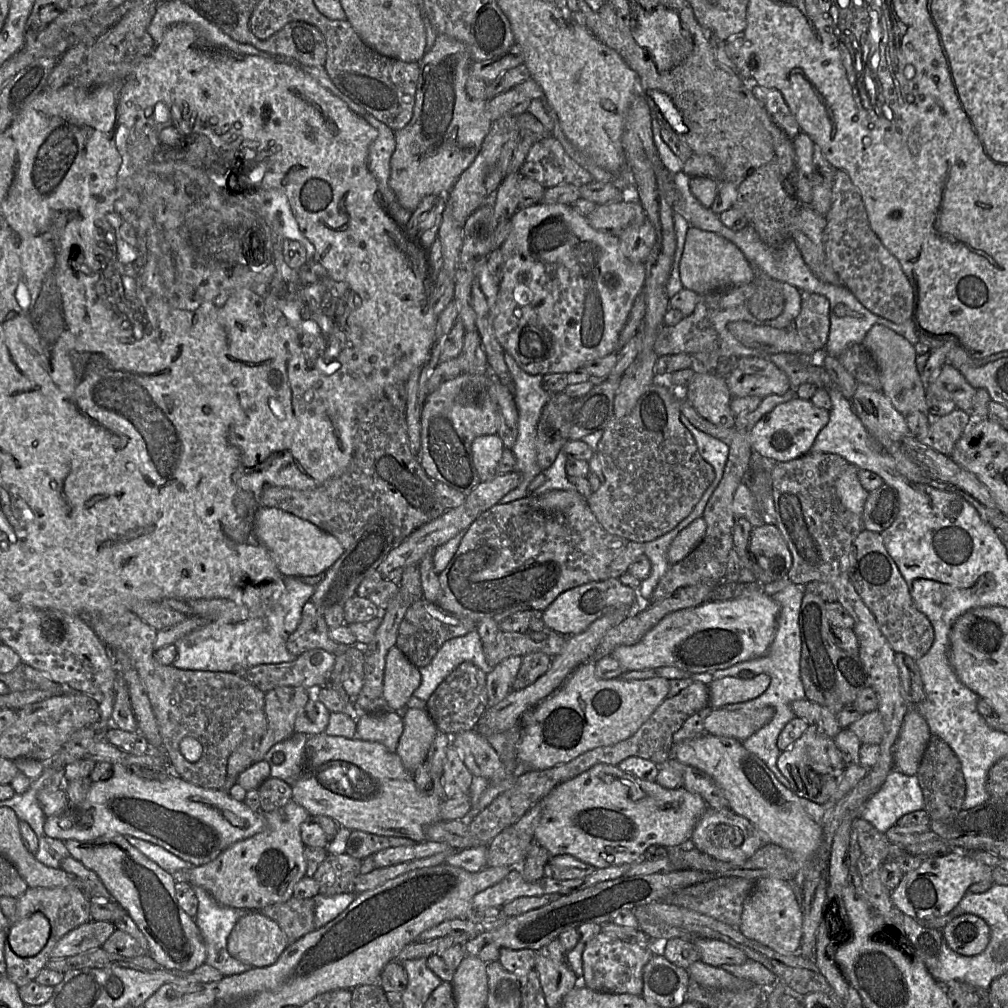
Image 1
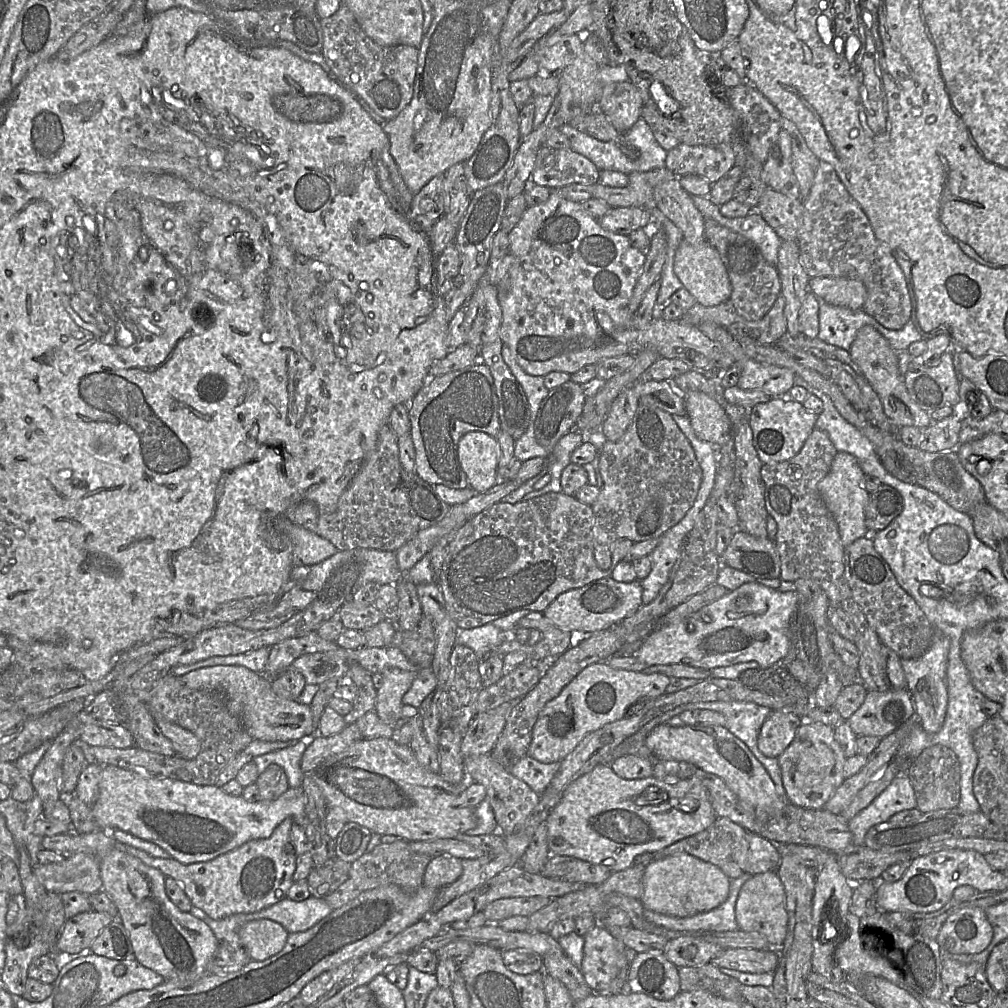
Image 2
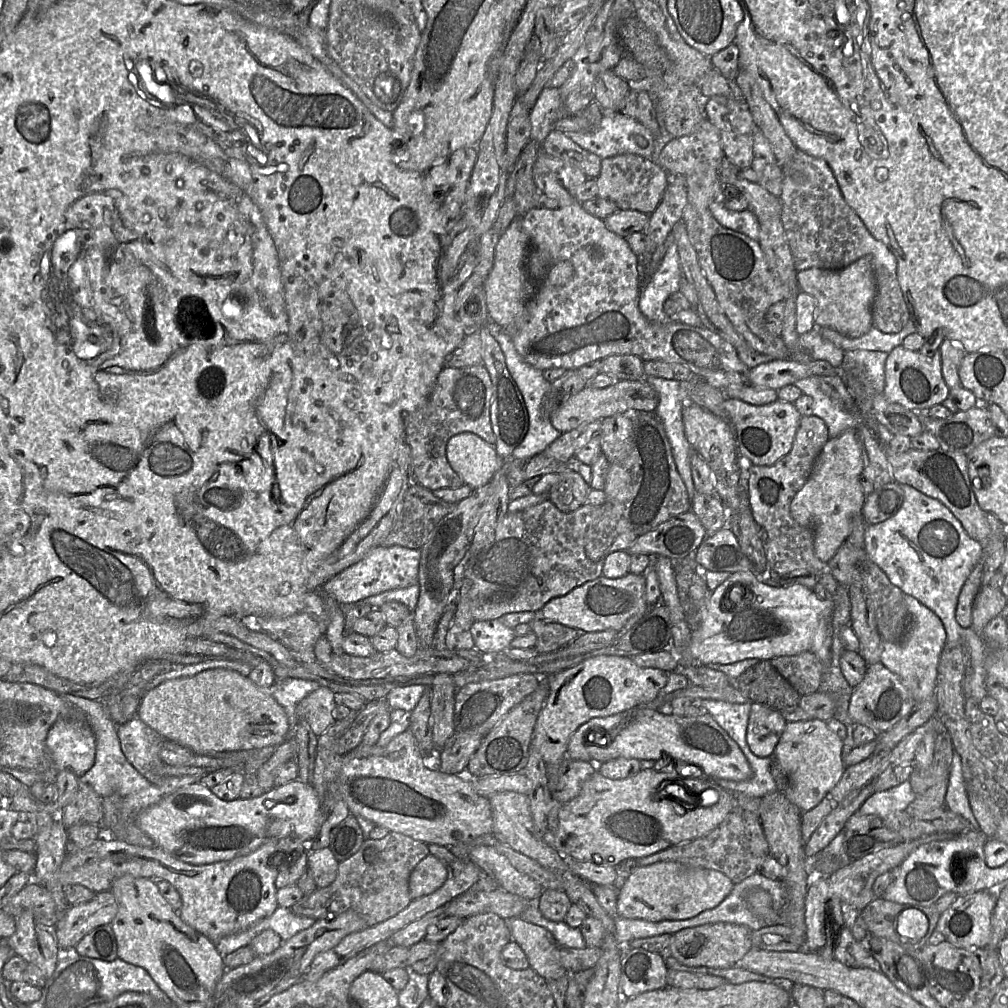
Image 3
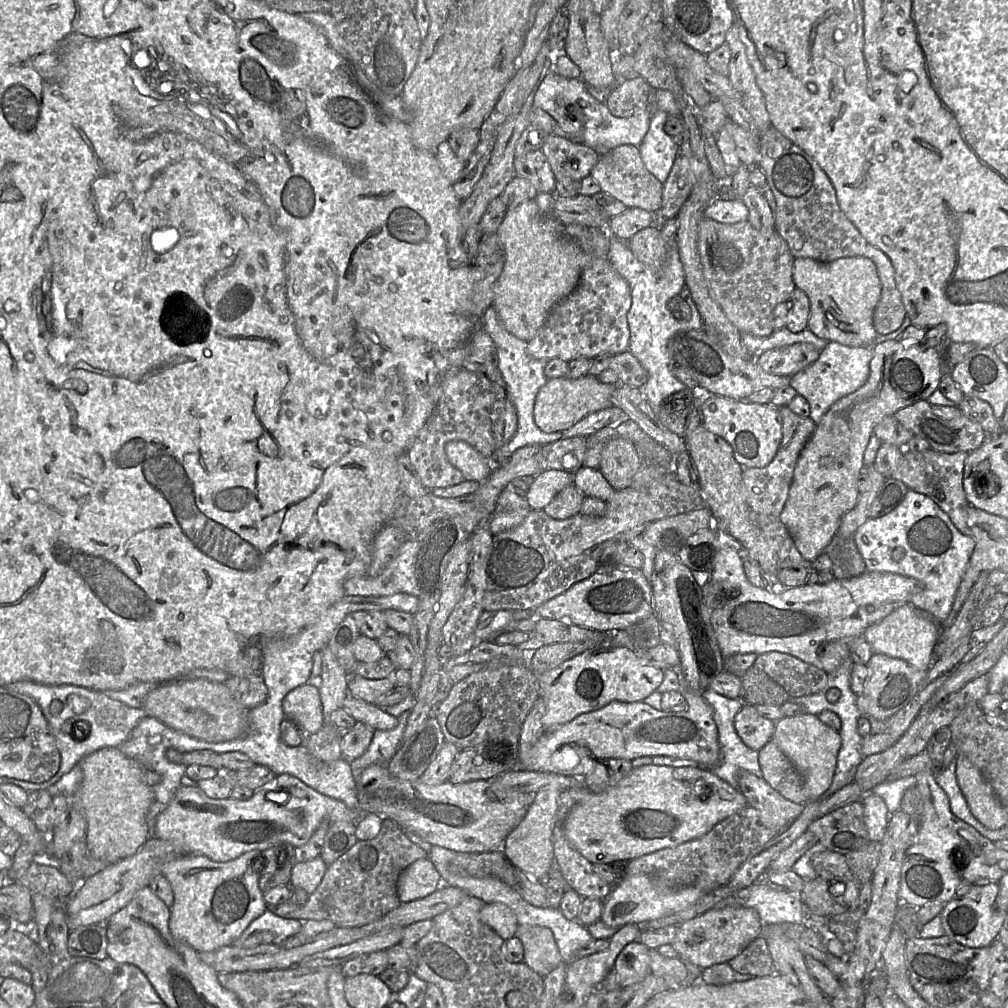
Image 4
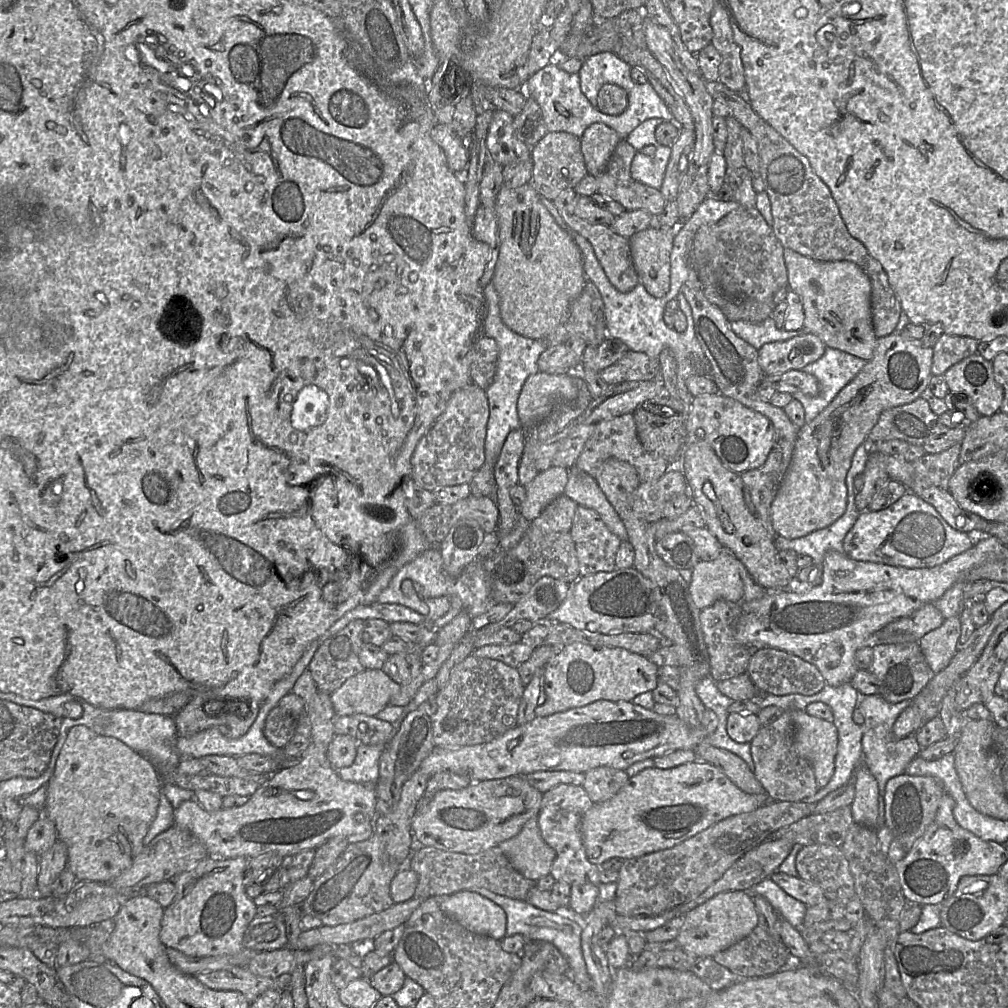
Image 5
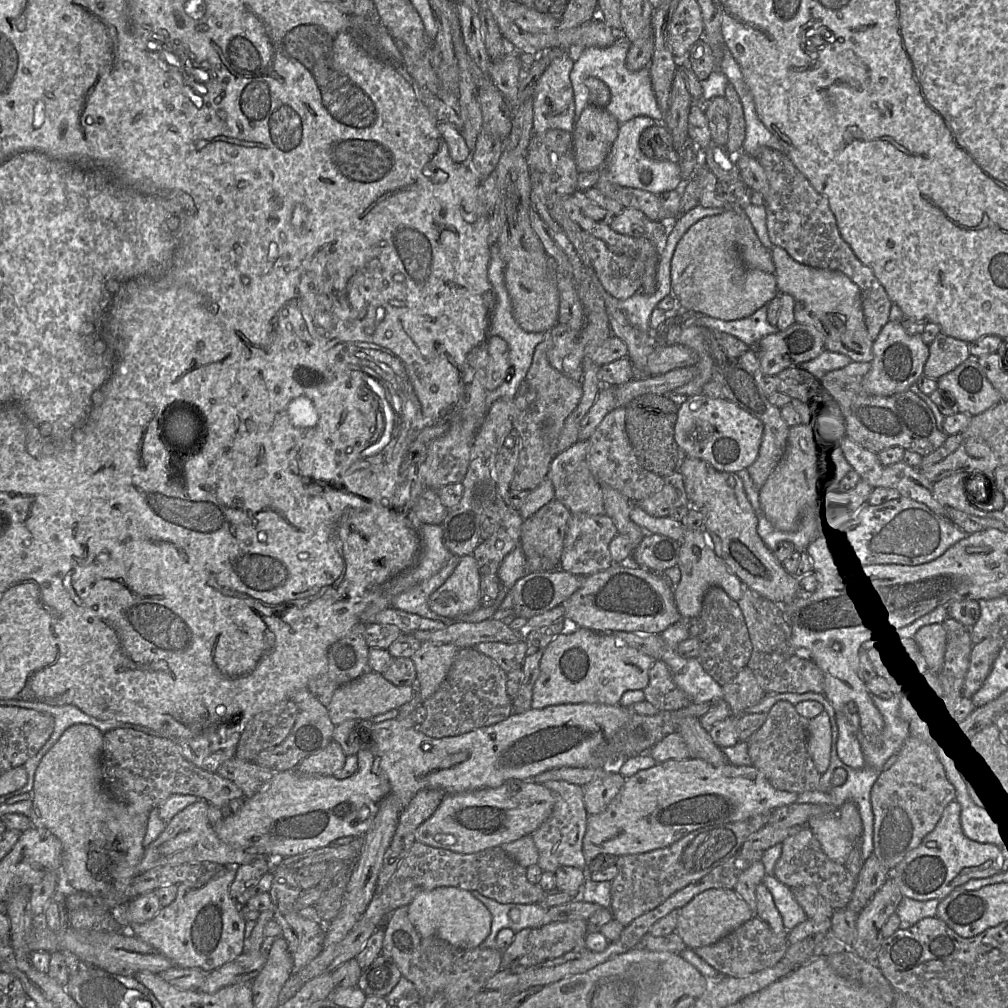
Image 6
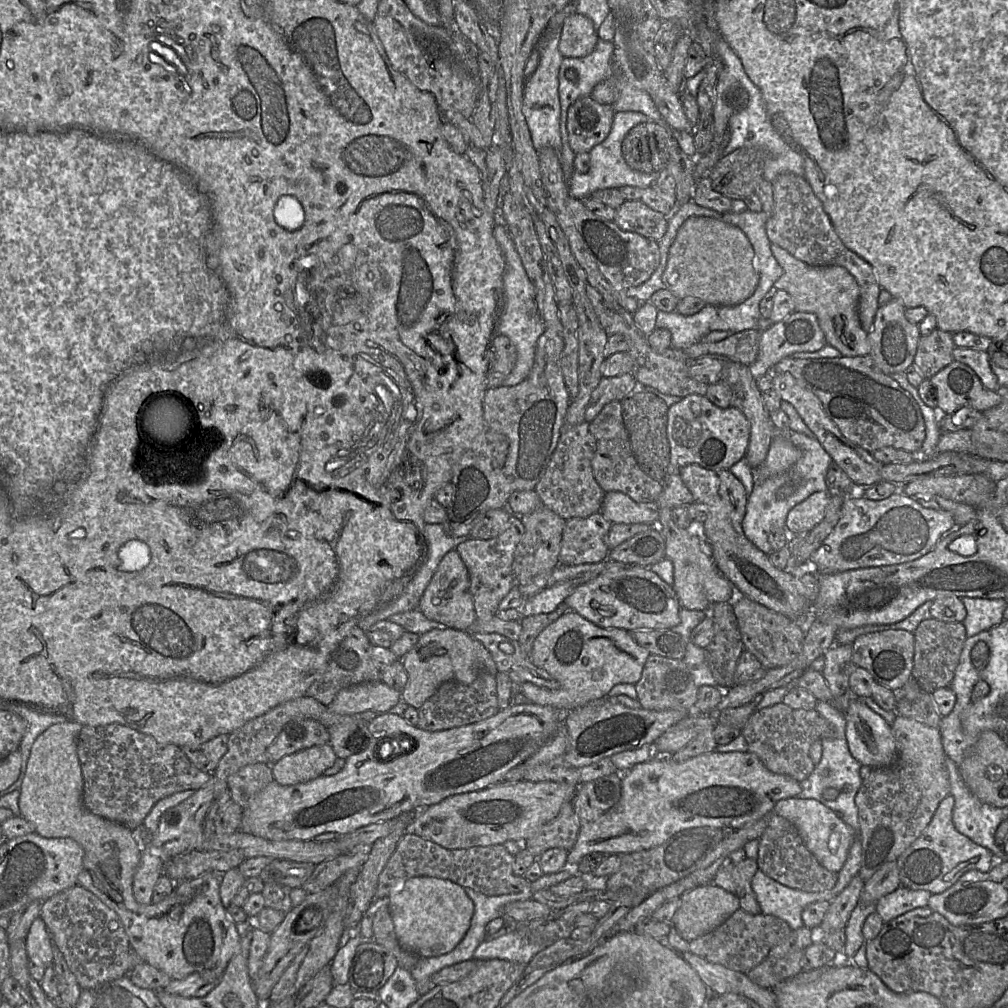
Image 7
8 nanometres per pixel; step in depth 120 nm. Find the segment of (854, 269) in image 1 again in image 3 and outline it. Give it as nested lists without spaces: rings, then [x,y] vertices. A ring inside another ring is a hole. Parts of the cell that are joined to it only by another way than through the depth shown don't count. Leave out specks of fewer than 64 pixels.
[[[797,149],[792,158],[784,164],[782,191],[779,196],[782,203],[781,221],[789,243],[797,271],[817,267],[840,270],[856,260],[868,256],[876,278],[877,292],[872,303],[872,324],[883,333],[899,332],[910,319],[899,281],[897,279],[897,262],[893,253],[881,241],[874,238],[855,211],[846,203],[833,171],[822,158],[817,158]]]

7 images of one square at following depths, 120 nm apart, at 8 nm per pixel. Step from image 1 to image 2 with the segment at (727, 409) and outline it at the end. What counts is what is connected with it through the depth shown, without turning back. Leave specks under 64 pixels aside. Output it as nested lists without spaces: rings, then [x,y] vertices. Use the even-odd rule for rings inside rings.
[[[693,391],[685,394],[685,410],[696,436],[717,449],[732,437],[732,423],[723,406],[709,395]]]

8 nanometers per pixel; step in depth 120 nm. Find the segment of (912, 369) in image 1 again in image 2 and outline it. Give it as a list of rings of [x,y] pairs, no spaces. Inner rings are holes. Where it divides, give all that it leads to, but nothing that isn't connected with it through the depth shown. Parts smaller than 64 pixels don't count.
[[[865,325],[858,331],[849,353],[878,394],[884,413],[893,425],[896,427],[915,426],[925,429],[933,422],[929,412],[921,409],[911,399],[905,386],[903,374],[913,359],[907,351],[899,354],[879,331],[870,325]]]

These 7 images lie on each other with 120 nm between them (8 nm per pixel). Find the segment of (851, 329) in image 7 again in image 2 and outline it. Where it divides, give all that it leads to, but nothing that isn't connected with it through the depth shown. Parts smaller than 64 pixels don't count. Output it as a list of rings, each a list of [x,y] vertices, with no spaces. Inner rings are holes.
[[[842,277],[810,278],[809,291],[826,303],[851,310],[863,309],[866,287],[856,279]]]

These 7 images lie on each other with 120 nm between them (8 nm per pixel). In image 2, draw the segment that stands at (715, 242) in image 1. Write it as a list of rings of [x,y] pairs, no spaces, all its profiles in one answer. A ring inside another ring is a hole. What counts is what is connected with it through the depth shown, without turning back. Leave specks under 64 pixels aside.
[[[683,239],[676,251],[674,271],[683,288],[688,290],[697,303],[702,306],[716,306],[730,298],[731,283],[727,269],[717,250],[709,245],[706,240],[688,242]]]

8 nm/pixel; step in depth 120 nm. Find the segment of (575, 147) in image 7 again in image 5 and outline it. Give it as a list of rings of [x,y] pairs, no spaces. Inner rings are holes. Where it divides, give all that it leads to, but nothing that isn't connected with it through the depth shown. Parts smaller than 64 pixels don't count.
[[[593,123],[585,129],[579,140],[587,172],[597,177],[605,170],[621,138],[607,125]]]

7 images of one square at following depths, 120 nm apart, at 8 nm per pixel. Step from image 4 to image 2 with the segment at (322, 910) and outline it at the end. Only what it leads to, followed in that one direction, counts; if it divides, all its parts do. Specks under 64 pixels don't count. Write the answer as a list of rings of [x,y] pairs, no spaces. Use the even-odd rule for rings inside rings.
[[[397,839],[392,843],[380,843],[371,852],[365,852],[351,863],[348,879],[334,892],[324,897],[333,909],[339,909],[357,898],[361,893],[386,884],[395,884],[404,890],[414,891],[423,885],[423,877],[432,857],[411,850],[409,841]]]

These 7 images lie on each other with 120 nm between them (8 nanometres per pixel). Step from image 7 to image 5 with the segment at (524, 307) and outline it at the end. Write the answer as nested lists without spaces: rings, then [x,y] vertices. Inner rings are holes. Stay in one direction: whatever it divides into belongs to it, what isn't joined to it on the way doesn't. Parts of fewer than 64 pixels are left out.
[[[492,281],[484,288],[484,295],[487,301],[484,334],[493,338],[499,348],[494,380],[485,390],[489,404],[485,459],[487,459],[487,462],[496,463],[509,432],[522,428],[517,411],[518,398],[525,381],[539,371],[538,359],[548,346],[545,340],[521,336],[503,323],[500,314],[499,296]]]

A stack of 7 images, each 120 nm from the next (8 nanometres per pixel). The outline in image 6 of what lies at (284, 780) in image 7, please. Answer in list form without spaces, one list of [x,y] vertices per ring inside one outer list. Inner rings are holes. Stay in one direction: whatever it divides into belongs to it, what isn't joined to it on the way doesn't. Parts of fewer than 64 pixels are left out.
[[[332,740],[325,748],[300,761],[294,770],[301,775],[331,776],[344,767],[346,757],[342,747]]]

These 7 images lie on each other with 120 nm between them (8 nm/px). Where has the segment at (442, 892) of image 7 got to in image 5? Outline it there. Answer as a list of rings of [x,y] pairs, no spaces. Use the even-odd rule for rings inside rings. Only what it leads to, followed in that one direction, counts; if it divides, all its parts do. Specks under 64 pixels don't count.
[[[469,890],[435,897],[442,897],[441,910],[469,931],[497,941],[506,936],[506,913],[493,901]]]

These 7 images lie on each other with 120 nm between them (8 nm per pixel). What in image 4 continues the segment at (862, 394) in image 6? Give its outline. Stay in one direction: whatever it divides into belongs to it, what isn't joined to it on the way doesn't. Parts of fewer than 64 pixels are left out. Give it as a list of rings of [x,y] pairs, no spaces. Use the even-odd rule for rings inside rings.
[[[927,400],[918,401],[897,411],[894,417],[906,429],[910,430],[914,434],[914,437],[924,439],[929,443],[930,449],[938,452],[970,453],[979,448],[987,440],[988,436],[980,424],[970,420],[963,414],[951,420],[937,417],[932,412],[932,407]]]

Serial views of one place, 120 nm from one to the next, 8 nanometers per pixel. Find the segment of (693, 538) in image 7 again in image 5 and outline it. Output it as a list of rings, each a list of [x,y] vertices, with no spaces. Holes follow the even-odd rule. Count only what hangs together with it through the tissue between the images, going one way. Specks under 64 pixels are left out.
[[[724,549],[711,561],[700,561],[692,569],[689,591],[694,604],[703,610],[719,599],[741,603],[744,596],[742,564]]]

